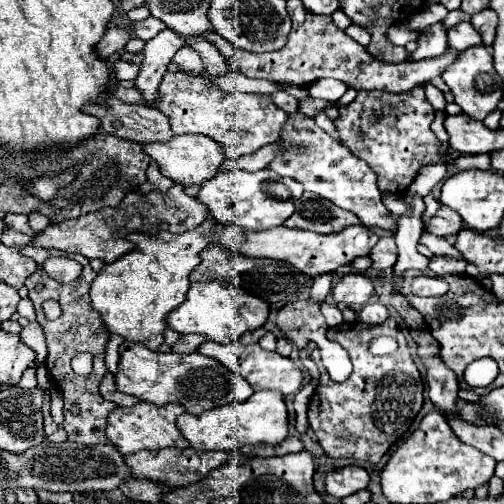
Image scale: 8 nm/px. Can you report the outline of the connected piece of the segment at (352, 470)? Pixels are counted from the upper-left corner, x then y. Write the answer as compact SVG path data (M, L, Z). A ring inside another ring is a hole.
M344 466L326 476L326 490L336 498L350 496L368 486L368 472L360 466Z

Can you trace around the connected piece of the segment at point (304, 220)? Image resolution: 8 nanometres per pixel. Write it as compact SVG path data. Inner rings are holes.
M308 192L296 202L294 214L284 222L288 228L312 230L318 234L332 234L352 224L358 224L356 214L348 214L348 210L340 210L326 198L316 198Z

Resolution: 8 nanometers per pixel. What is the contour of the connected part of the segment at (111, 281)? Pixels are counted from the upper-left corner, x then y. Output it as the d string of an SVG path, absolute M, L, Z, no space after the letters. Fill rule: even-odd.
M214 218L204 220L198 228L184 234L168 232L168 226L160 226L156 236L130 234L130 242L142 246L124 254L112 264L106 264L92 282L90 300L92 308L100 314L108 334L118 334L126 342L144 342L150 350L160 350L164 344L164 330L168 328L166 314L178 308L190 288L190 272L200 264L200 250L212 242L208 238L208 226Z

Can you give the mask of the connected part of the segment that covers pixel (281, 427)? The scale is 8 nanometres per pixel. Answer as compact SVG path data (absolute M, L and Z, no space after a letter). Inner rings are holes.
M262 390L254 392L248 400L244 402L234 402L226 404L202 414L188 414L184 412L178 422L180 432L184 438L190 442L192 448L196 450L226 450L234 452L242 448L244 444L280 444L288 436L288 408L284 402L284 396L272 390Z

